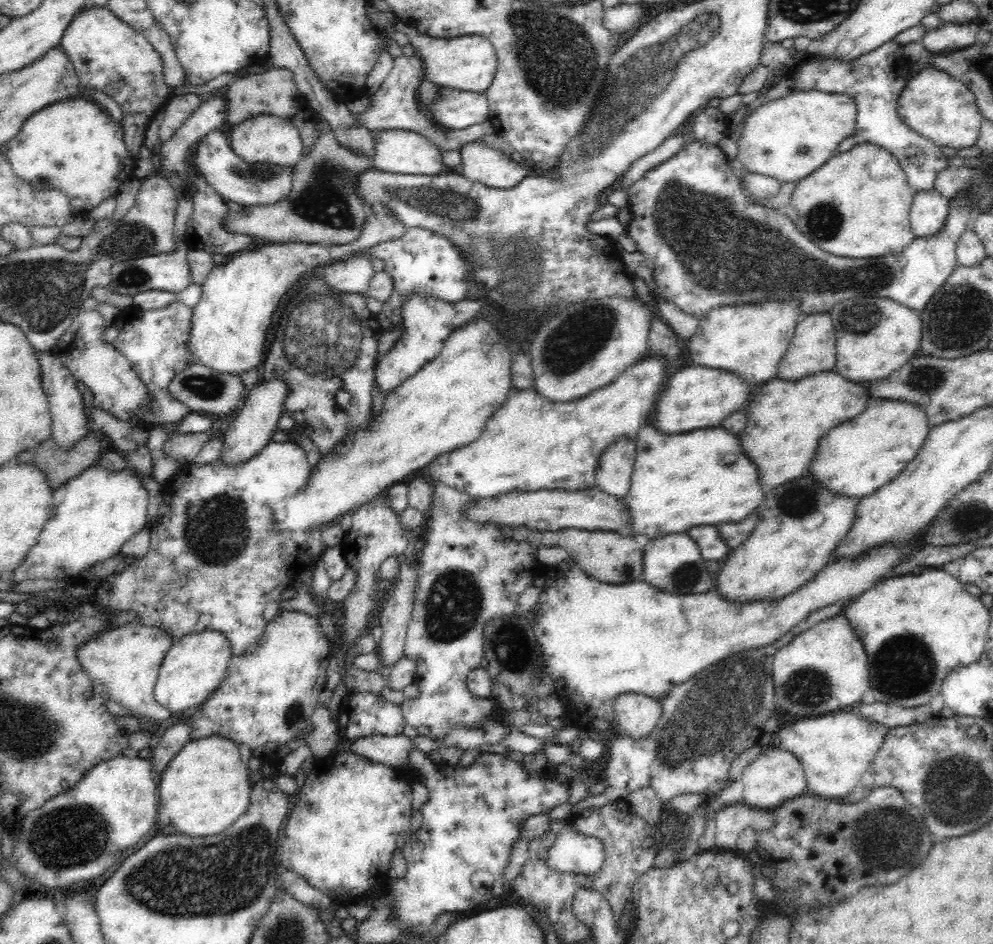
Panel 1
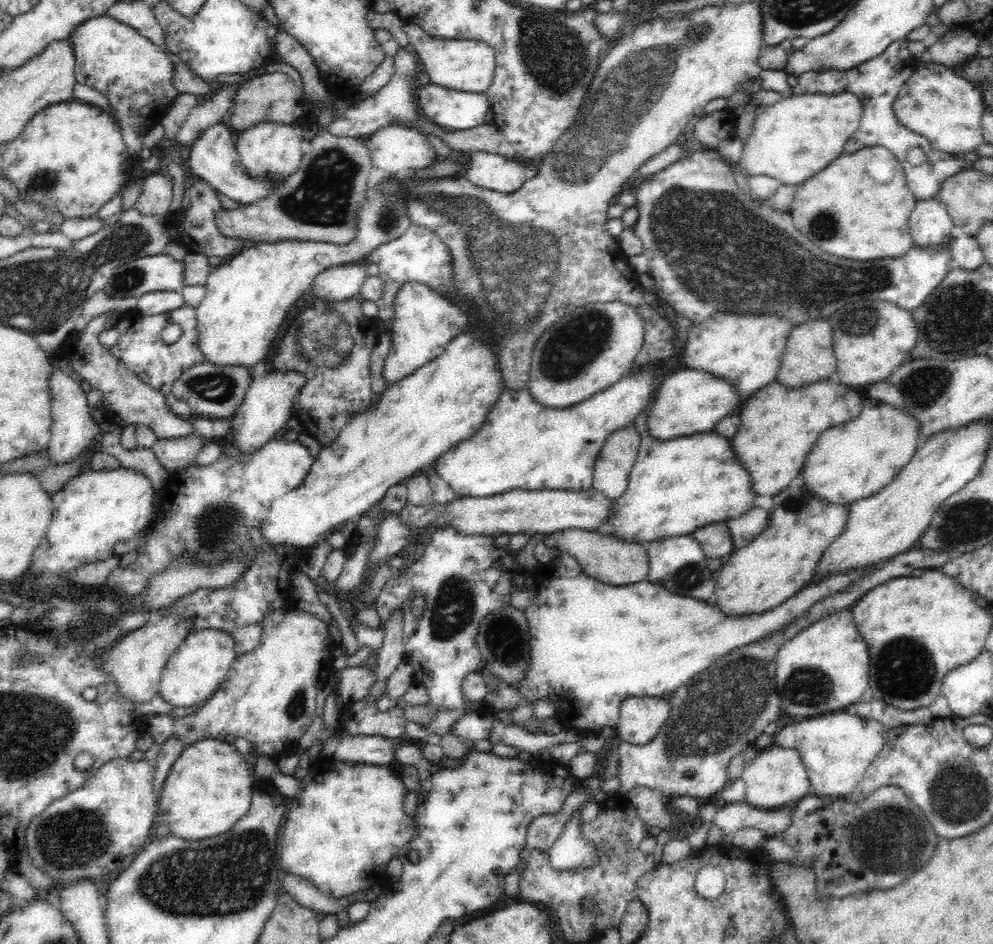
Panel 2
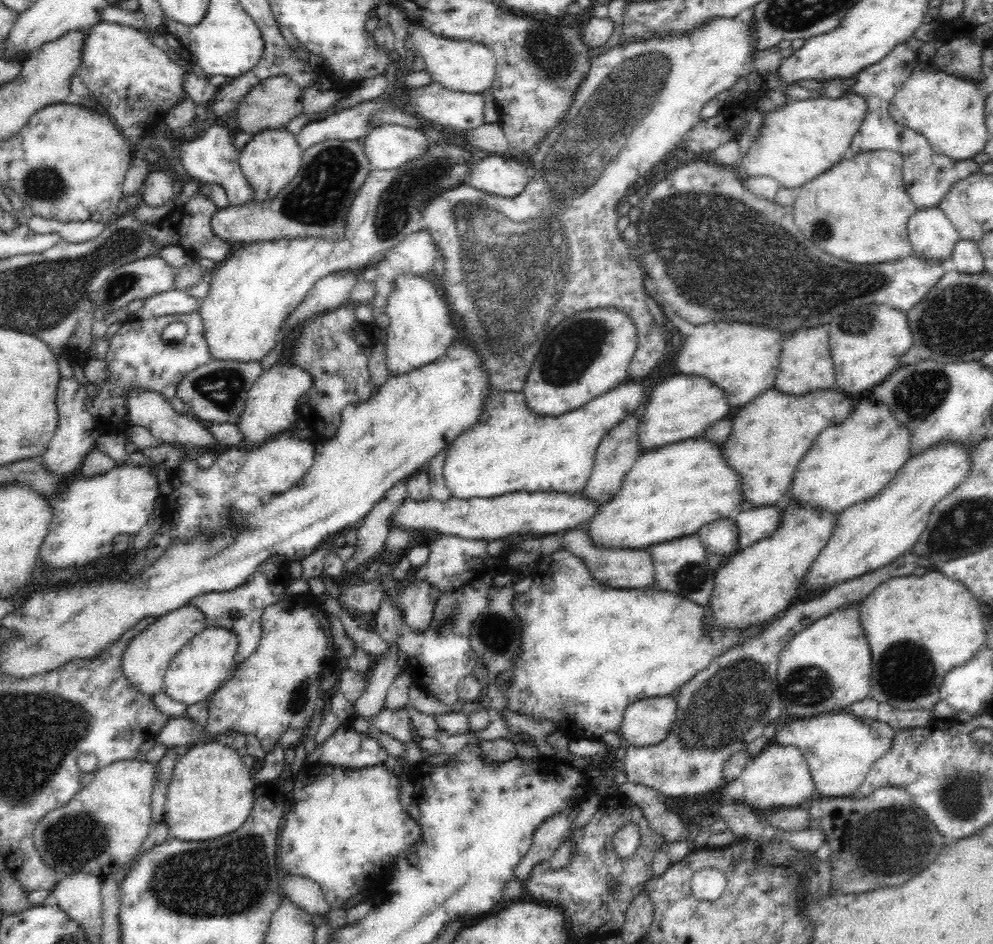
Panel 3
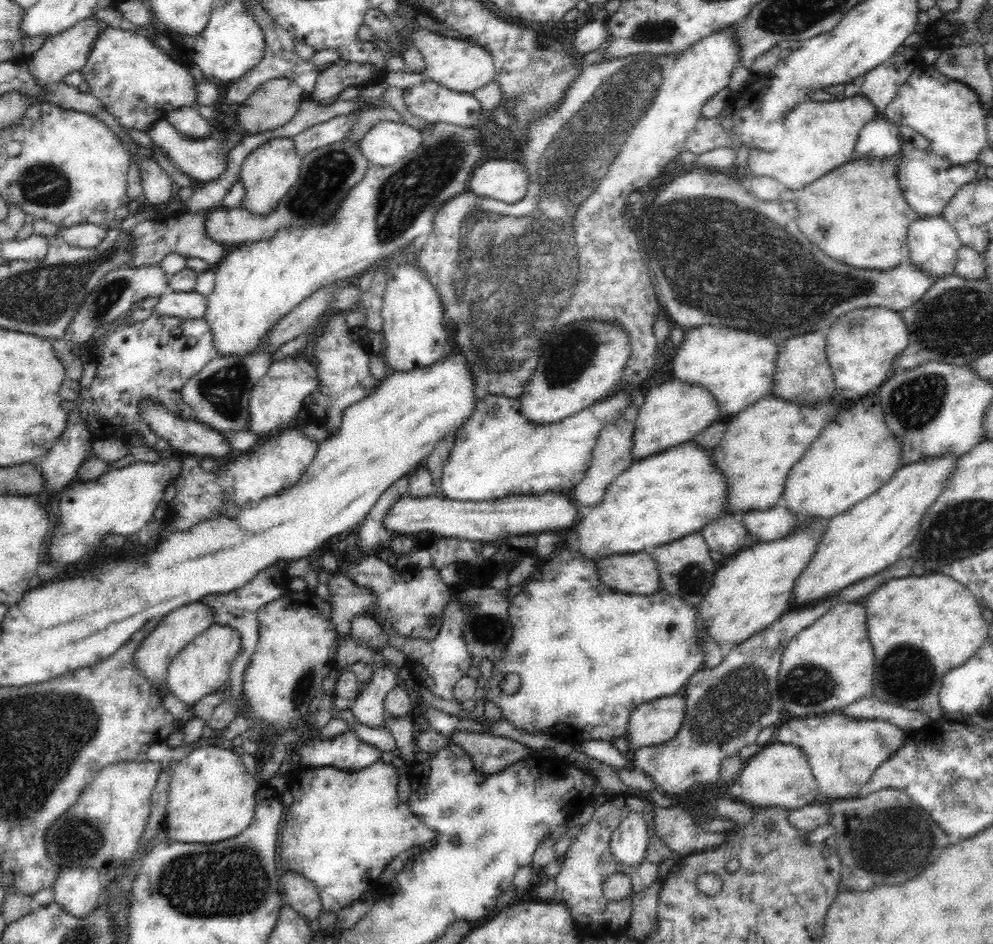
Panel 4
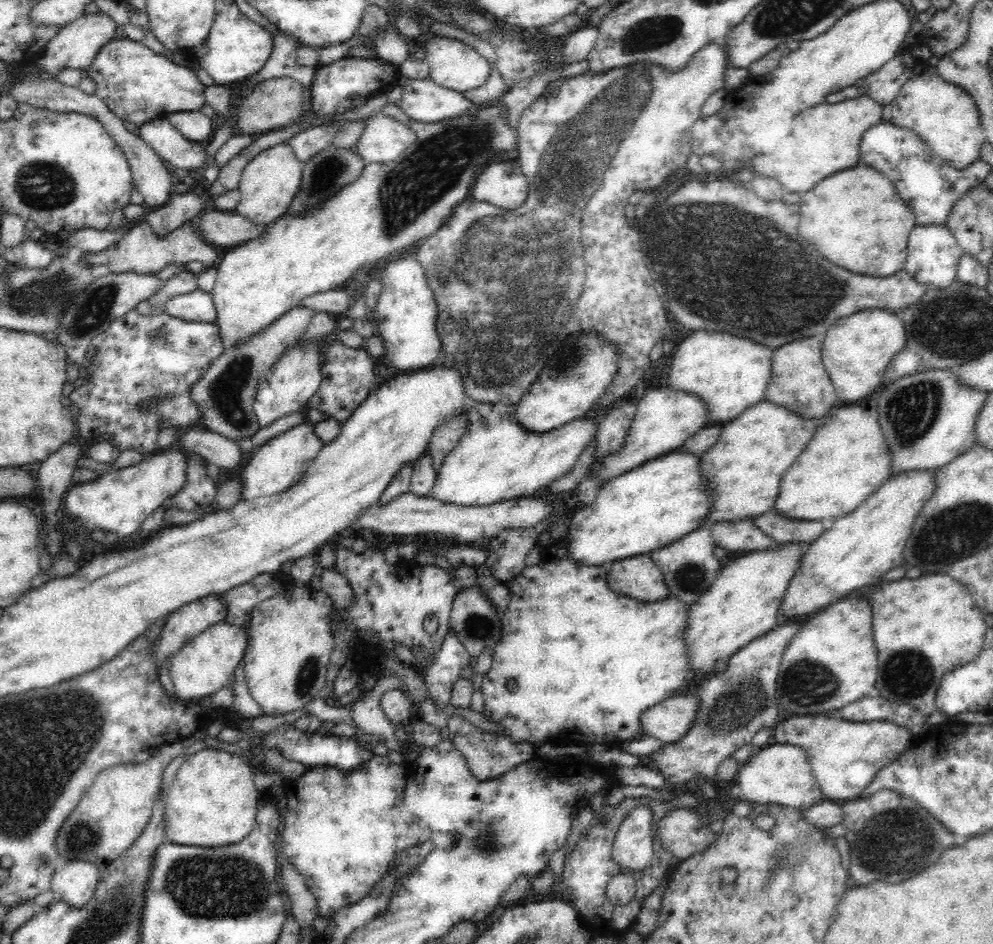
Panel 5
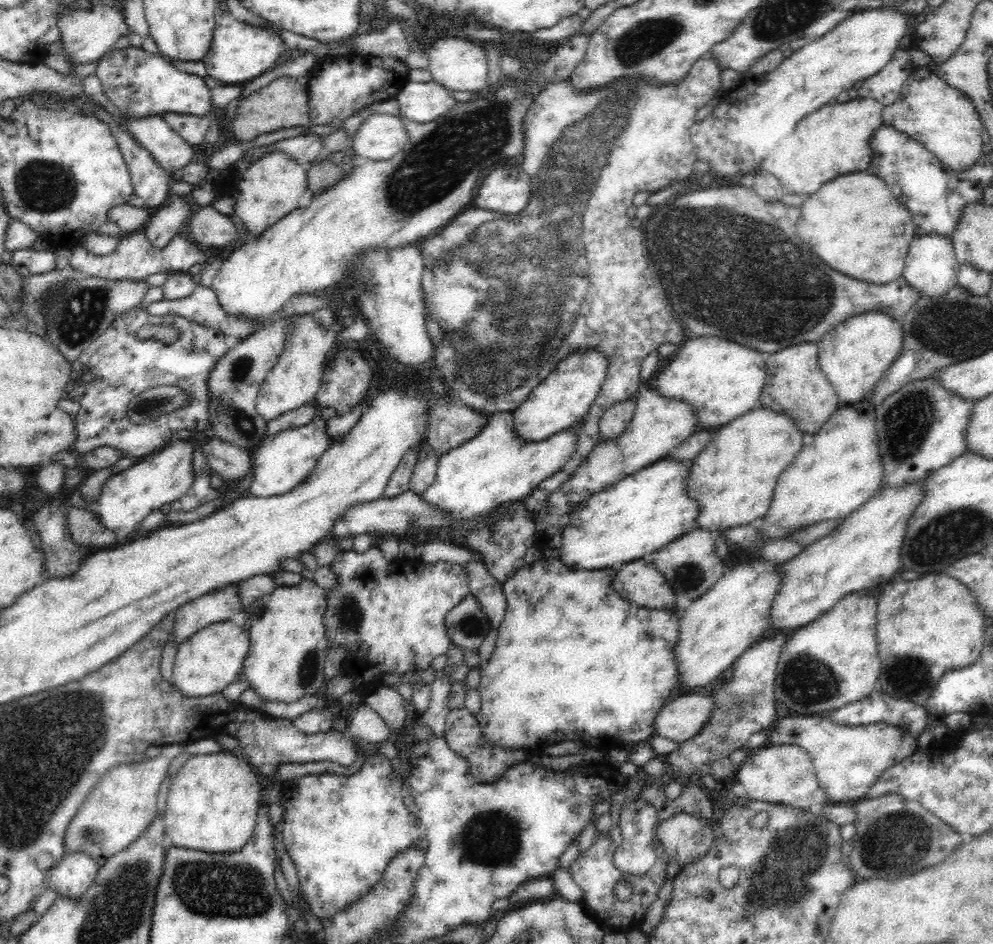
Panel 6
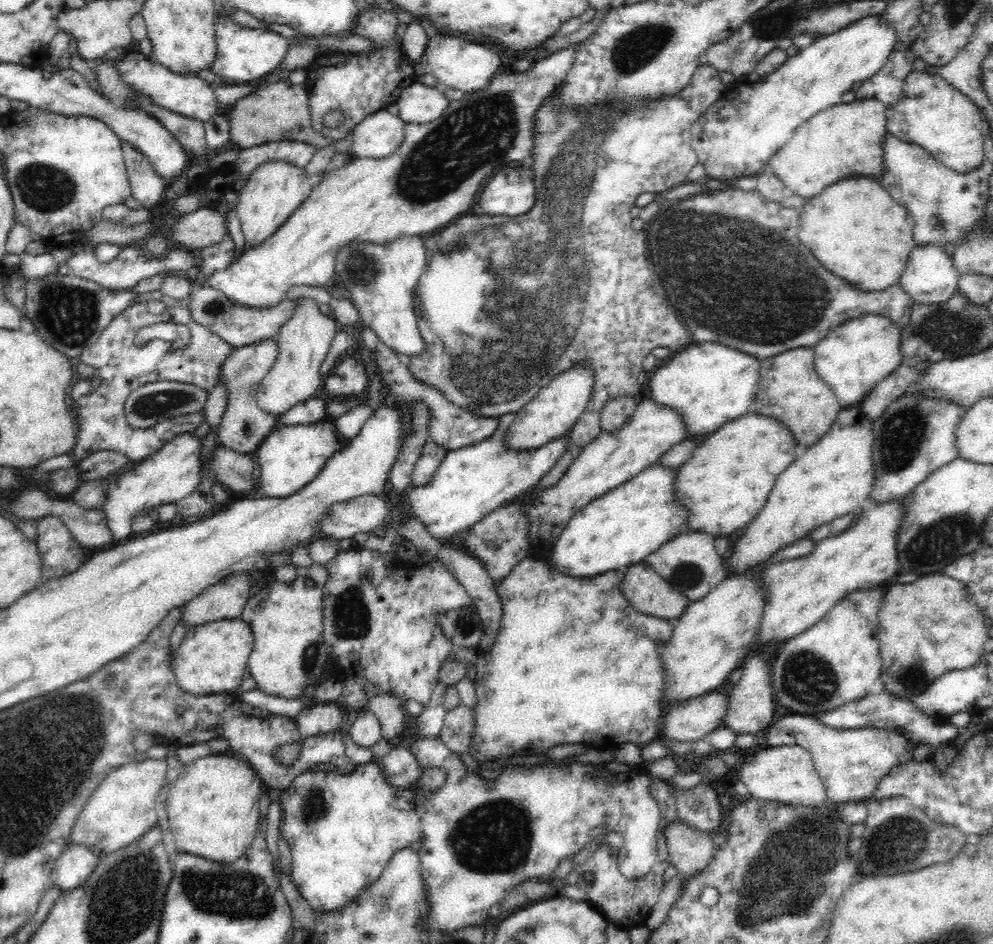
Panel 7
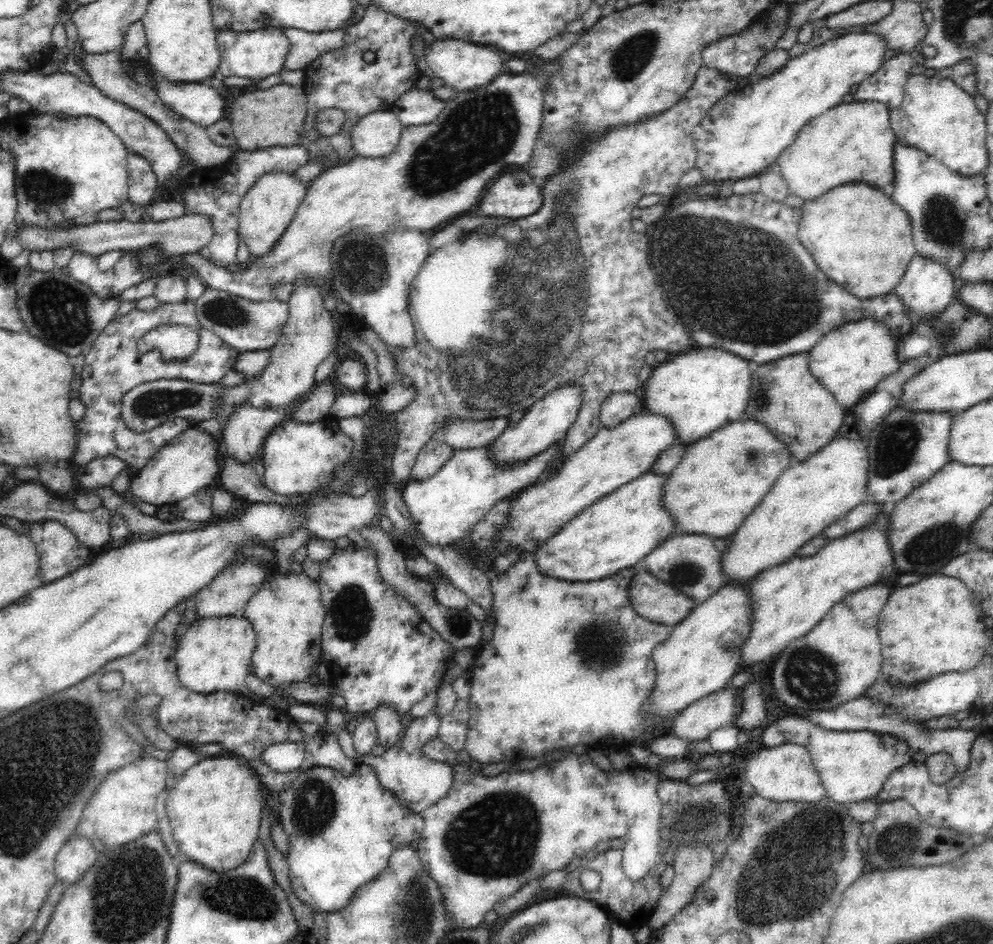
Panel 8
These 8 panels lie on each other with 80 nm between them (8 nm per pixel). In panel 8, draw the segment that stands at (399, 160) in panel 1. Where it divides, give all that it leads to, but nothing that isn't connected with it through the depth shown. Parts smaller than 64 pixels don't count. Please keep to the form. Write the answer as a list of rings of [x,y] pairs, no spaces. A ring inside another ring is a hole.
[[[392,110],[371,112],[351,130],[352,147],[358,155],[368,158],[390,154],[398,146],[403,124]]]

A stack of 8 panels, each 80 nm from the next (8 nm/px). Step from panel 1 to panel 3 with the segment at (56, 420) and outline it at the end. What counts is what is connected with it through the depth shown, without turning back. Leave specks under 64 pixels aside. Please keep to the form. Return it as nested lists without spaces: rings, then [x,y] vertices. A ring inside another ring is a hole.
[[[60,377],[55,401],[58,414],[57,428],[48,448],[42,454],[44,467],[54,475],[66,476],[80,468],[81,461],[94,448],[96,440],[101,436],[96,430],[94,418],[86,407],[87,400],[86,387],[80,385],[74,377]]]

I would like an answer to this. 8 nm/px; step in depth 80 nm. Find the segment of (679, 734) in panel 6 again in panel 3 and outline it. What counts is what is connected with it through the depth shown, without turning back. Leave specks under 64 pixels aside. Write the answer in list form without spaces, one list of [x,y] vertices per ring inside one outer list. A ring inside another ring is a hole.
[[[670,696],[642,698],[624,708],[620,731],[622,740],[632,747],[652,746],[666,738],[676,718],[676,700]]]

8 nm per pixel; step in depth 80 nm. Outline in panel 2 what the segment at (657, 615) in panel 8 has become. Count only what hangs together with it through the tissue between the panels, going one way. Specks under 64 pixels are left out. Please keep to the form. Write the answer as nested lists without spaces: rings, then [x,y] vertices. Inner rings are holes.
[[[582,529],[557,531],[557,547],[564,553],[571,554],[580,568],[590,577],[614,586],[624,586],[647,580],[648,557],[645,547],[638,543],[622,541],[613,535]]]

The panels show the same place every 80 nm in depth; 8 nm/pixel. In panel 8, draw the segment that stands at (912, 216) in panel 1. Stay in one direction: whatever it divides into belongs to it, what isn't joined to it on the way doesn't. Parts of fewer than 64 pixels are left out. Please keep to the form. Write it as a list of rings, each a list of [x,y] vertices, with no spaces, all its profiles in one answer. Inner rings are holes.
[[[916,252],[894,291],[907,306],[908,311],[915,312],[917,316],[932,316],[932,314],[938,314],[940,310],[944,310],[956,298],[955,280],[956,278],[945,264],[933,258],[927,258],[925,254],[921,256]]]

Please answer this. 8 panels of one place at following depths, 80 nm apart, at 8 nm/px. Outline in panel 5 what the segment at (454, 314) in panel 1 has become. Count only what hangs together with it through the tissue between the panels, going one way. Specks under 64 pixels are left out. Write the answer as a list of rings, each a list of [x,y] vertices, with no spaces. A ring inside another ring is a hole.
[[[414,249],[404,258],[396,258],[380,272],[383,287],[379,296],[373,321],[376,334],[383,341],[383,361],[402,370],[430,367],[440,356],[441,335],[437,331],[437,302],[426,280],[424,267],[417,261]]]

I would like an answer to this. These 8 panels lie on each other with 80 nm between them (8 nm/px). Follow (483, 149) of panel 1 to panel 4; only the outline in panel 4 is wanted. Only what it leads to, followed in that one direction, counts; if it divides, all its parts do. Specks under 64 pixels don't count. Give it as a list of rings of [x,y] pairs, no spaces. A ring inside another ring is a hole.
[[[493,158],[472,171],[467,188],[478,197],[514,203],[524,198],[528,183],[528,173],[518,161]]]

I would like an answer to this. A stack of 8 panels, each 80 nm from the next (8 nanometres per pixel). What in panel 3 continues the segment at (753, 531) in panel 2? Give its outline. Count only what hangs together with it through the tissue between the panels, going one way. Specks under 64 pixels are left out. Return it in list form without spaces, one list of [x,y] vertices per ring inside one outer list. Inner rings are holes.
[[[776,505],[754,507],[744,510],[733,520],[737,530],[739,549],[747,548],[770,534],[780,526],[780,511]]]

